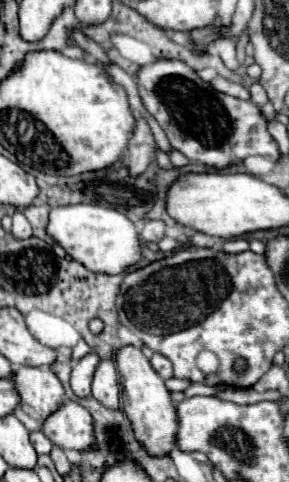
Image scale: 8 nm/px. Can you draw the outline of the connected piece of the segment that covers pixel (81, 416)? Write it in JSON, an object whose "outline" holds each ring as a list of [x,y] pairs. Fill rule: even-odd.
{"outline":[[[66,399],[48,421],[44,421],[42,433],[62,449],[92,449],[94,429],[90,413],[78,403]]]}

